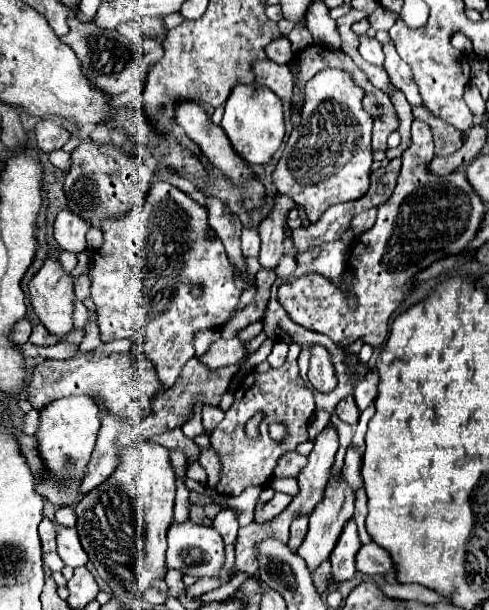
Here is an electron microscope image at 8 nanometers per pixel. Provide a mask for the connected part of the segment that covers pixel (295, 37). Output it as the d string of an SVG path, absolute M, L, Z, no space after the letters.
M294 26L294 30L288 34L288 40L290 40L290 44L292 44L294 54L302 52L306 46L310 46L310 44L312 44L310 32L308 32L304 26Z

